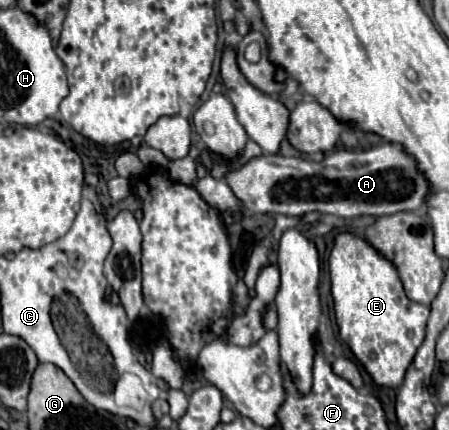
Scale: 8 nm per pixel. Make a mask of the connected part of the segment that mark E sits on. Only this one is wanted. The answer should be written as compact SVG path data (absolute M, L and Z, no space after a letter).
M355 233L335 237L329 253L329 277L339 335L377 385L399 387L425 339L429 307L407 299L395 265Z

